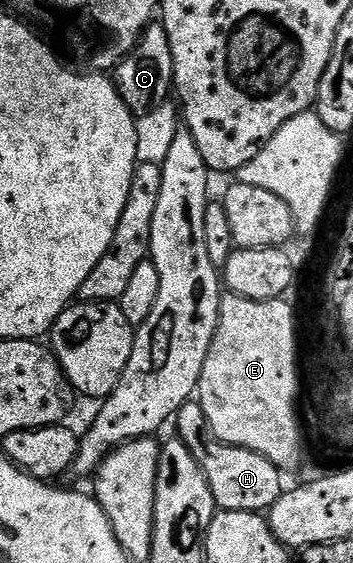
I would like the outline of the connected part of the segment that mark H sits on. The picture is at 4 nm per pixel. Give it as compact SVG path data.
M196 400L186 402L185 407L175 416L177 422L176 437L195 456L201 466L201 471L207 476L207 484L213 493L213 499L221 510L235 512L268 511L270 506L279 500L283 492L281 486L282 471L277 469L271 460L259 456L250 450L240 450L237 446L228 446L226 442L219 442L207 433L205 414L201 411L201 403Z

